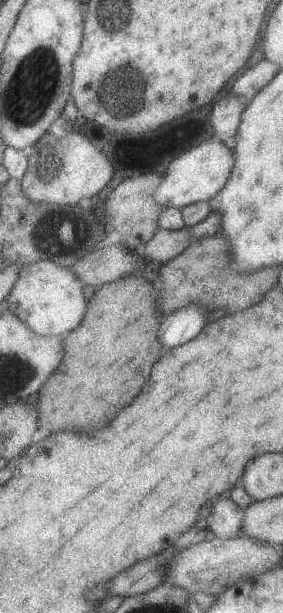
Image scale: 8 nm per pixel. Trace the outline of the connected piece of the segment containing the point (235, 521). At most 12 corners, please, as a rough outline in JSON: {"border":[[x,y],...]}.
{"border":[[215,499],[203,511],[216,538],[243,535],[243,509]]}

